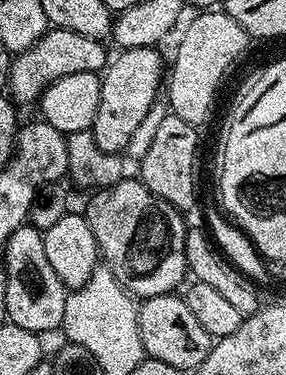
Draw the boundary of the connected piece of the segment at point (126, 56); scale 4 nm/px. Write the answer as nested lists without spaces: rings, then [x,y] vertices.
[[[156,47],[118,51],[118,56],[114,60],[112,57],[111,63],[104,69],[99,94],[99,114],[95,114],[91,129],[95,146],[99,146],[99,150],[124,153],[131,134],[138,129],[139,122],[147,117],[149,109],[159,97],[163,88],[163,68],[161,72],[161,56],[157,51]]]

